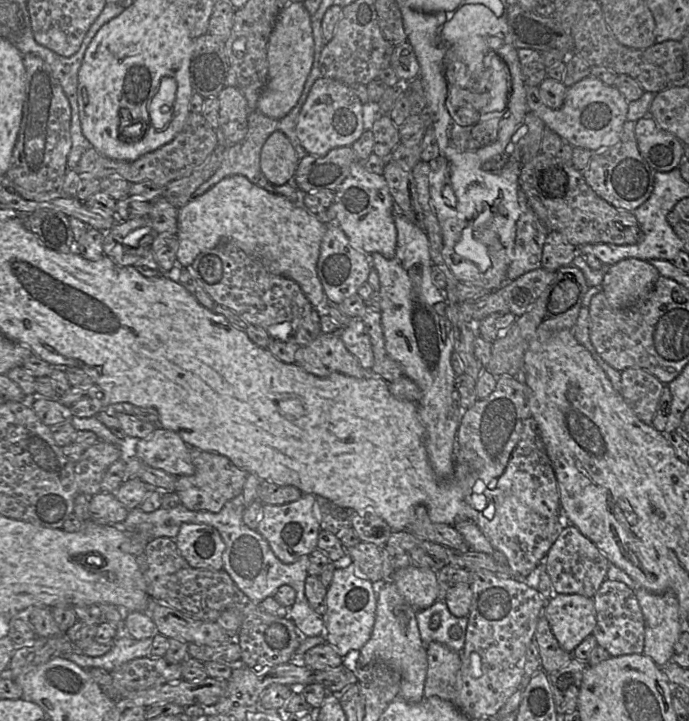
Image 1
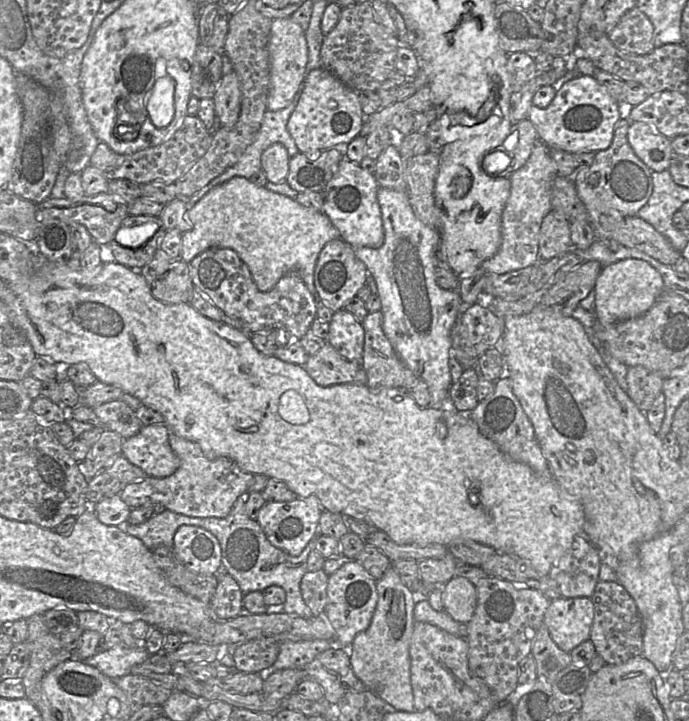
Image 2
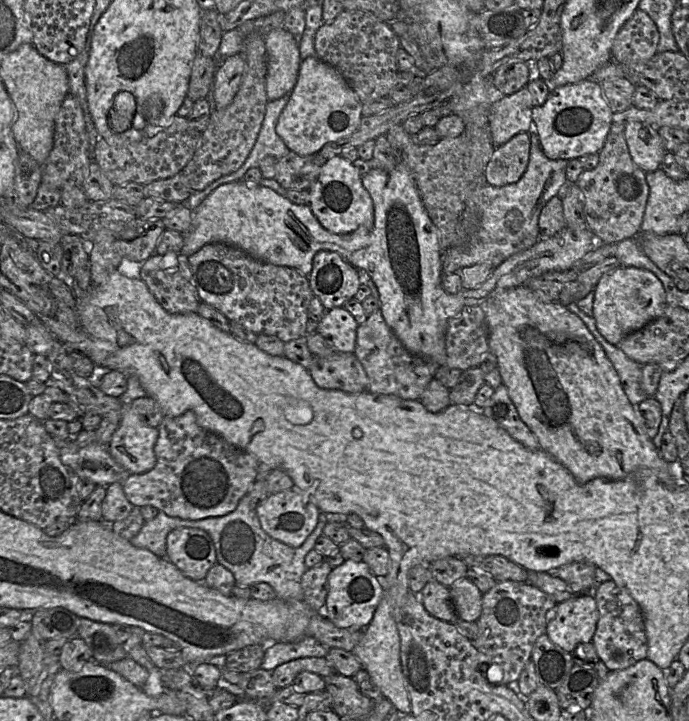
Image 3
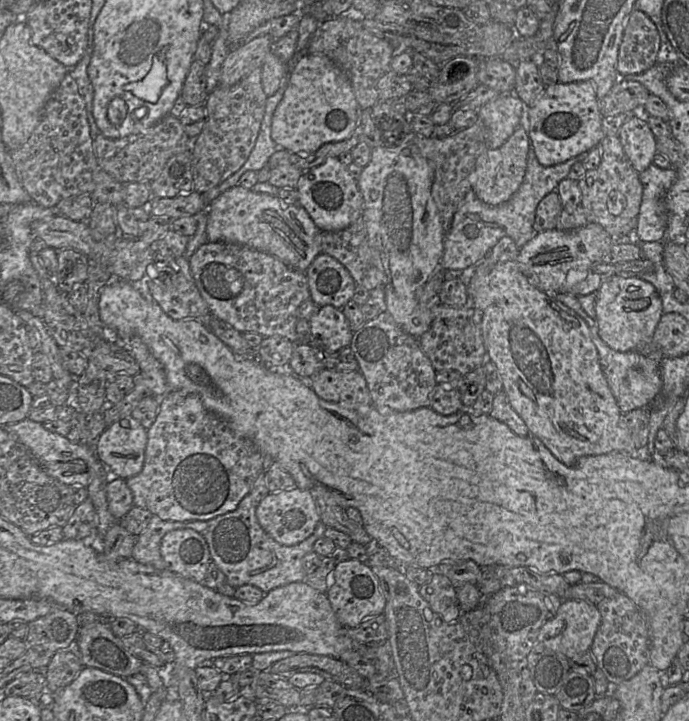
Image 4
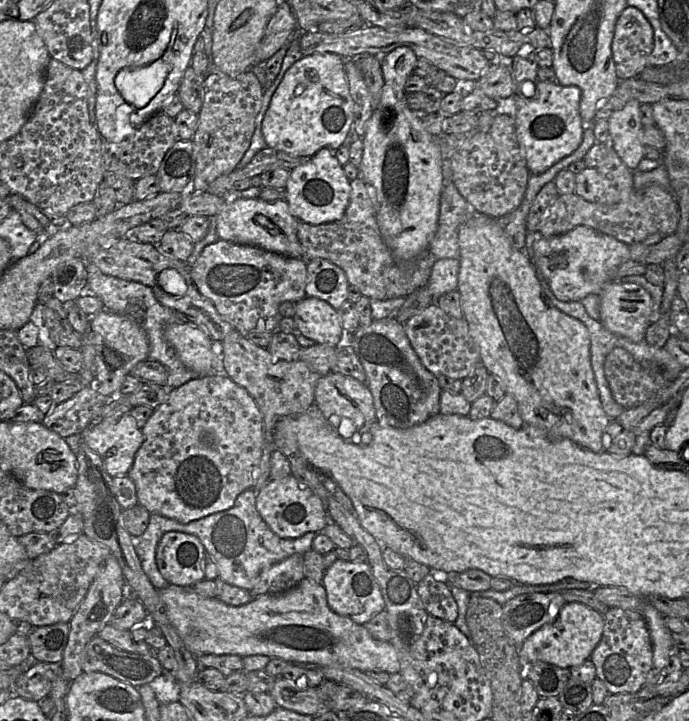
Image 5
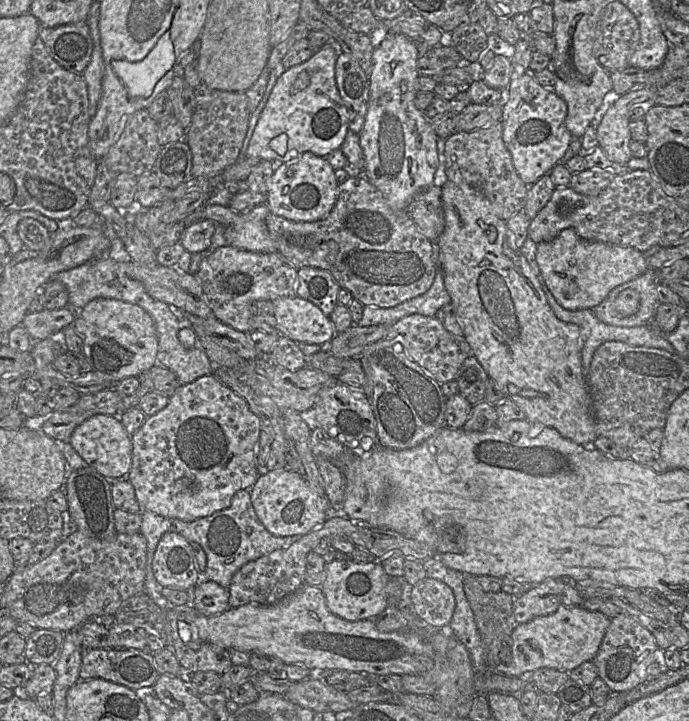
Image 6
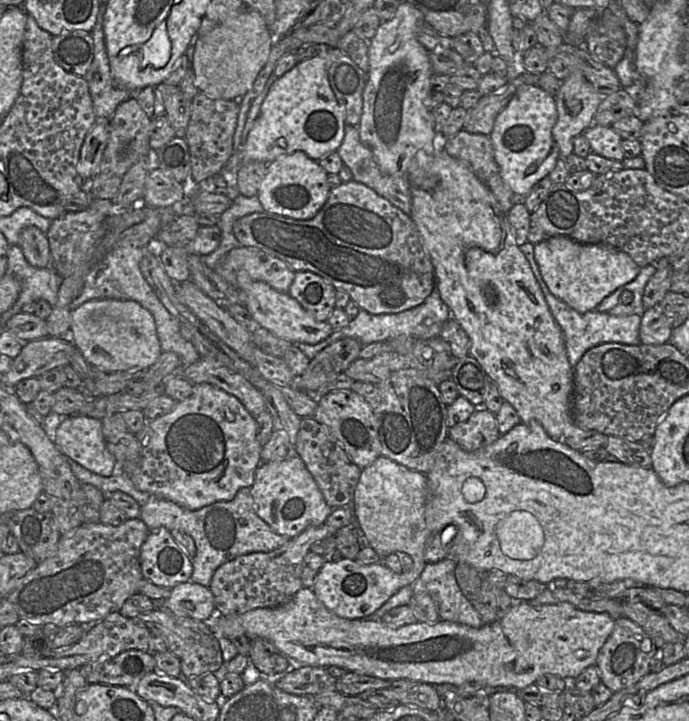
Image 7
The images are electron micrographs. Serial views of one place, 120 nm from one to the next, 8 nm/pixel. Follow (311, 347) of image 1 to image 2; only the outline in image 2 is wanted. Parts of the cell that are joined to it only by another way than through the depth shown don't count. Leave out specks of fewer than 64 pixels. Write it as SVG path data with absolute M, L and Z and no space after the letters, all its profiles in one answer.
M327 342L315 354L308 355L303 367L320 386L367 384L367 376L360 362L346 359Z

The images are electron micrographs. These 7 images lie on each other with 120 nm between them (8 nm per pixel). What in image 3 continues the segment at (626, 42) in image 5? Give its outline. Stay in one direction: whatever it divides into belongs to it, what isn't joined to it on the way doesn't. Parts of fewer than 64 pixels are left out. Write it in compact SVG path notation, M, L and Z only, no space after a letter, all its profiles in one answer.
M638 8L618 31L612 44L612 60L619 65L645 62L657 53L659 32L647 13Z

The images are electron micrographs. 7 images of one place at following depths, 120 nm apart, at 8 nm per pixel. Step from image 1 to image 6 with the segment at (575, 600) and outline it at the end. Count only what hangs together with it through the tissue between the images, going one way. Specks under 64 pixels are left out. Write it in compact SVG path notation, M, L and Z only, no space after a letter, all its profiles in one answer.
M561 605L550 615L517 624L510 636L510 660L498 664L495 672L509 677L527 677L534 670L544 667L570 672L582 663L594 659L610 621L599 611Z

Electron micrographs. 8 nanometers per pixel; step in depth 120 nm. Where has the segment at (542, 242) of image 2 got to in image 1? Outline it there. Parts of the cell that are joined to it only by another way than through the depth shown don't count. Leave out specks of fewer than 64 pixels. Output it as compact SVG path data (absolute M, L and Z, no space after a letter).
M549 231L542 251L542 268L556 272L561 267L571 265L576 248L560 232Z

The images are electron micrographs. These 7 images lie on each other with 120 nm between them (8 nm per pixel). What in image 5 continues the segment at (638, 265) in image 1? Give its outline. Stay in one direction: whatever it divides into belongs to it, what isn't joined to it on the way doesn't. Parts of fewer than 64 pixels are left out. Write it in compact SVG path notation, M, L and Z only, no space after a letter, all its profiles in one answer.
M609 282L599 293L600 319L604 327L619 336L632 342L645 340L648 327L652 324L652 296L641 285L631 282Z

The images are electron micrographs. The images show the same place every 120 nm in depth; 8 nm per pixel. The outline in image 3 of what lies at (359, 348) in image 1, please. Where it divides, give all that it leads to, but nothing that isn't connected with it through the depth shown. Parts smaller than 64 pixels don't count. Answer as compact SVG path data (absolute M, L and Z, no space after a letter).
M343 307L326 310L318 321L317 333L335 351L354 353L358 323Z

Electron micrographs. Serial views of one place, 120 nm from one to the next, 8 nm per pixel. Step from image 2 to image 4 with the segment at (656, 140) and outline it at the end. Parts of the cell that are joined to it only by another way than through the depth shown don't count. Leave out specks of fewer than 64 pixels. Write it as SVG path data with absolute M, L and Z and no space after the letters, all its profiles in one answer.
M630 114L621 126L618 137L634 169L640 174L652 163L656 149L656 137L644 118Z

